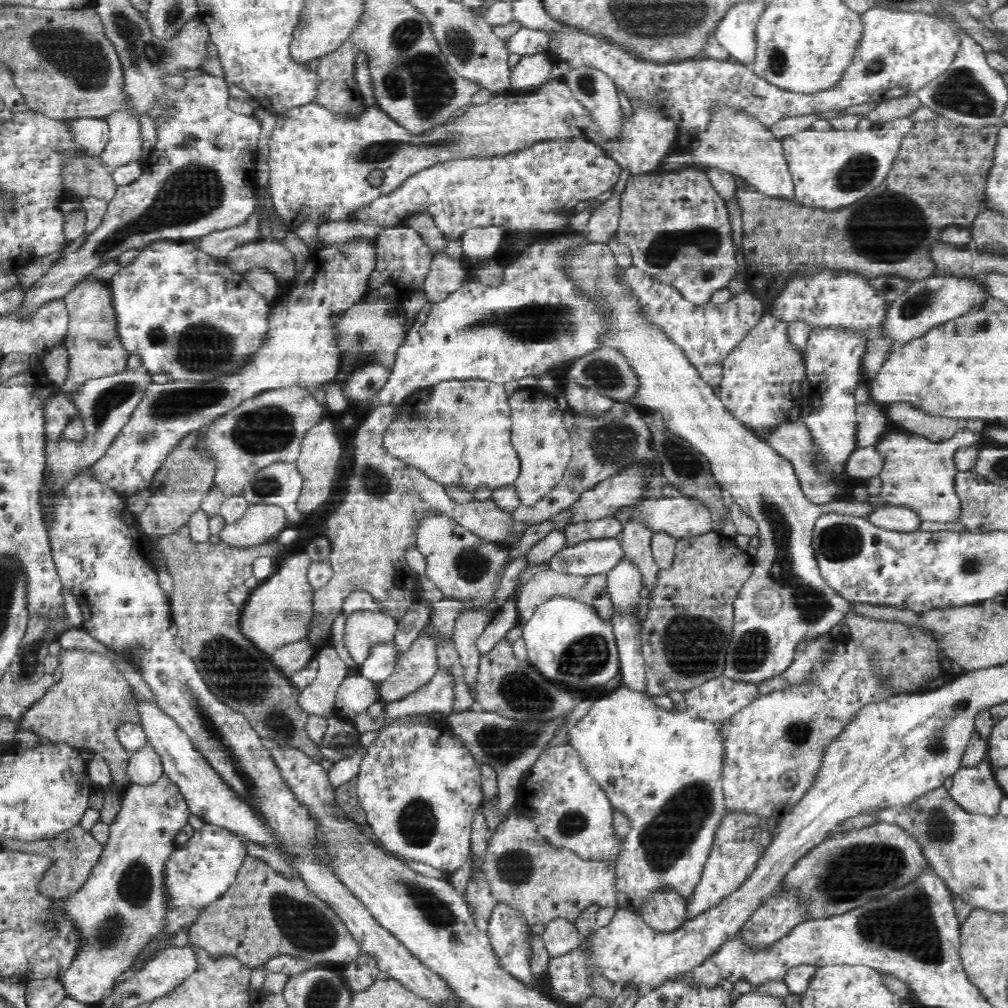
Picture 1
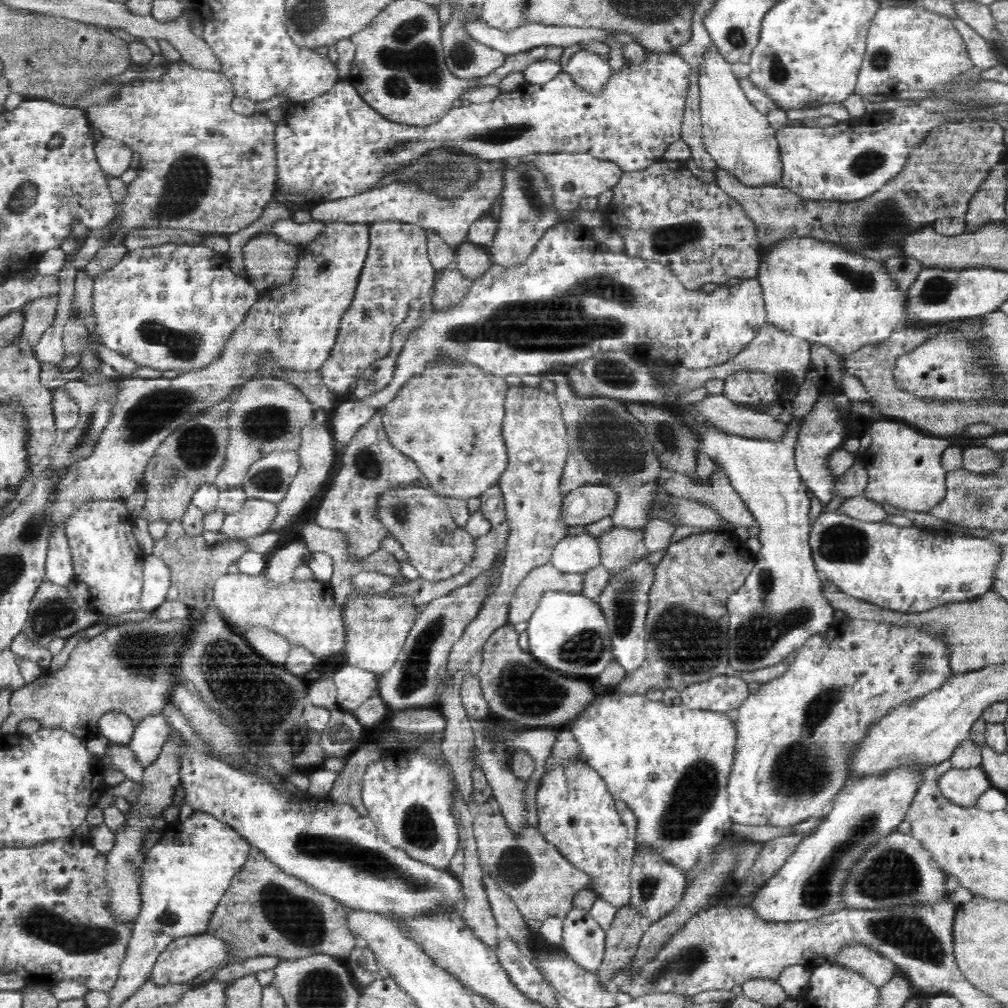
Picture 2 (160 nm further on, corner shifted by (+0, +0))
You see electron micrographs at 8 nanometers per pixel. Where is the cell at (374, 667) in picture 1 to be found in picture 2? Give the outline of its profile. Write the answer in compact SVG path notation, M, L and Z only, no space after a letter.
M370 591L365 596L367 596L365 599L360 599L362 593L352 594L346 614L343 616L345 626L349 628L347 646L343 653L344 662L380 677L380 674L390 670L396 664L406 637L413 627L415 610L413 606L403 604L403 600L380 597Z

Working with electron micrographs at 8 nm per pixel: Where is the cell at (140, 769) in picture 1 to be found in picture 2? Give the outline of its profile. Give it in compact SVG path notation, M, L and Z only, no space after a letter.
M162 713L137 723L135 735L128 745L132 759L140 763L144 771L152 767L158 756L161 756L168 728L169 721L164 719Z

